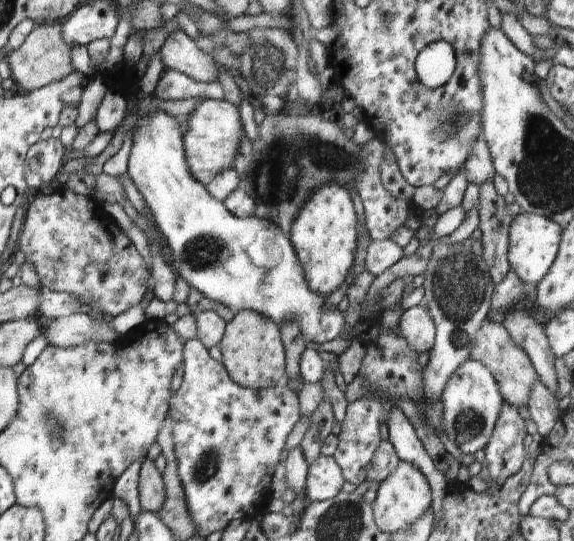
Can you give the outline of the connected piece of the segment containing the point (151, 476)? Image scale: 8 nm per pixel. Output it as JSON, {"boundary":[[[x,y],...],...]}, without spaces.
{"boundary":[[[149,458],[142,460],[138,491],[142,510],[157,514],[166,495],[162,474],[155,467],[154,461]]]}

